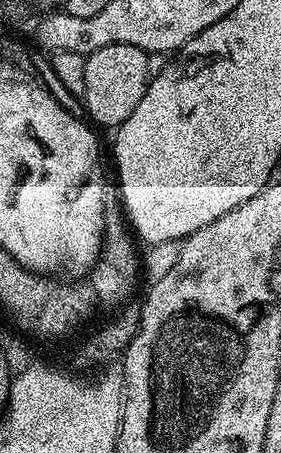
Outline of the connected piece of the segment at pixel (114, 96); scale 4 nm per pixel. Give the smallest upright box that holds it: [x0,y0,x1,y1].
[85,44,150,126]

